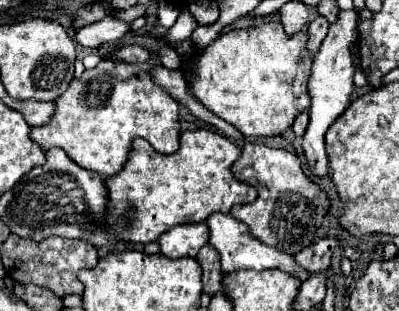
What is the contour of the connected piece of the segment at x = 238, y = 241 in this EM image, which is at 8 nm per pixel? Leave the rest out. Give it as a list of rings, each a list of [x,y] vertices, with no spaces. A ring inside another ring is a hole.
[[[211,214],[207,218],[207,224],[209,224],[209,244],[221,254],[221,268],[225,274],[229,272],[237,272],[237,270],[267,270],[267,268],[279,268],[287,274],[293,274],[293,278],[305,282],[305,278],[309,278],[309,272],[301,266],[297,266],[295,258],[277,250],[277,248],[271,248],[271,246],[265,246],[263,242],[257,242],[257,238],[253,238],[253,234],[249,236],[249,228],[233,218],[231,214]]]

